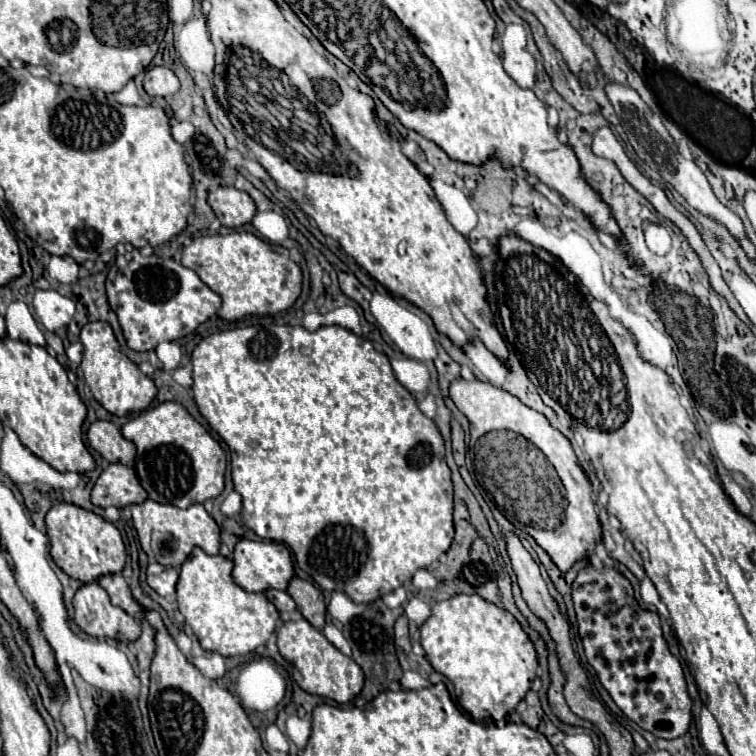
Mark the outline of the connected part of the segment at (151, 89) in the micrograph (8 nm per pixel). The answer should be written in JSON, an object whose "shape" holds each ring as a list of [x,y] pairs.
{"shape":[[[153,67],[145,73],[143,89],[151,97],[167,97],[179,91],[179,79],[169,67]]]}

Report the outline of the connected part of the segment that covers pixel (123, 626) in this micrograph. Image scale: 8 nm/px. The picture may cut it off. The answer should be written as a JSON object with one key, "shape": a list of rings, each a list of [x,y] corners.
{"shape":[[[95,581],[79,587],[73,599],[75,623],[91,637],[109,637],[121,643],[135,641],[141,635],[141,625],[121,607],[109,601],[109,595]]]}

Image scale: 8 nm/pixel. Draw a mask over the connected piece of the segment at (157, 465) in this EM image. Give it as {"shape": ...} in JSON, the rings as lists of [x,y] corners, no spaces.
{"shape":[[[175,401],[149,407],[129,419],[121,433],[137,447],[135,473],[149,499],[187,509],[193,503],[215,499],[223,491],[227,457],[217,439],[213,439],[187,411]]]}

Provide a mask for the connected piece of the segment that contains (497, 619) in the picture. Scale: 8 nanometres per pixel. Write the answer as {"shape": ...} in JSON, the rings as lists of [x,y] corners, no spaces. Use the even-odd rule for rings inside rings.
{"shape":[[[455,595],[447,601],[439,601],[431,607],[429,619],[421,625],[421,645],[425,649],[425,657],[433,665],[433,669],[445,675],[455,687],[457,703],[475,719],[495,719],[501,721],[509,711],[517,707],[517,703],[531,689],[537,671],[537,653],[521,625],[515,617],[489,601],[483,601],[479,595]]]}

